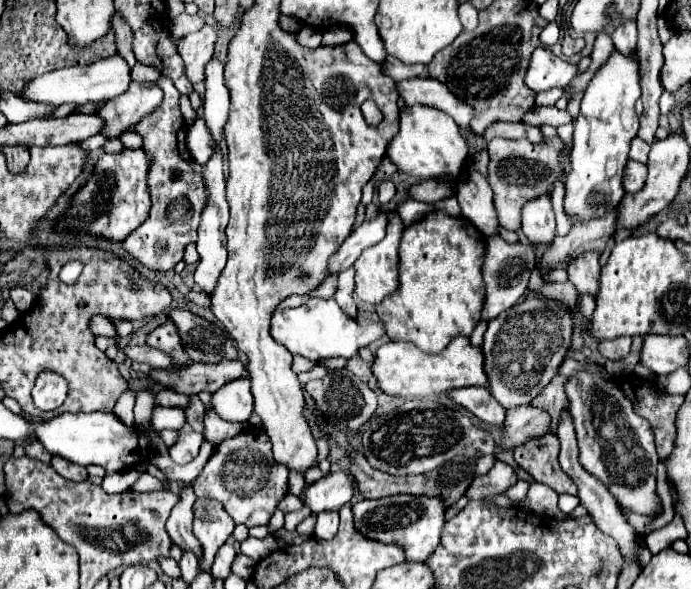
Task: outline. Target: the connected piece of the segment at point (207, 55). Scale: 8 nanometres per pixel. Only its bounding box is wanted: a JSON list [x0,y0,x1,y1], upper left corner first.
[178,24,218,84]

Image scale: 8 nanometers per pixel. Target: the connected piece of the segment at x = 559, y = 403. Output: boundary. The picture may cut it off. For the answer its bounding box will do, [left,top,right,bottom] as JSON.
[532,376,568,432]

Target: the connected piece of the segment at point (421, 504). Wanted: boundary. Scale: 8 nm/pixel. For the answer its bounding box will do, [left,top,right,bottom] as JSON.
[352,494,452,560]

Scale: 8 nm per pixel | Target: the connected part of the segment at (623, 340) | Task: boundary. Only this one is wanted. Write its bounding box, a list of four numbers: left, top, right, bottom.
[600,336,632,360]

